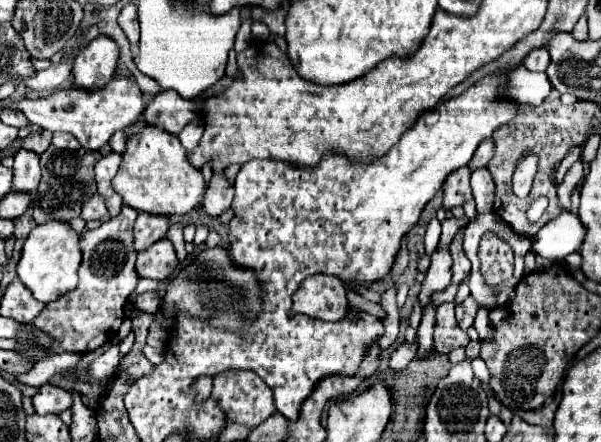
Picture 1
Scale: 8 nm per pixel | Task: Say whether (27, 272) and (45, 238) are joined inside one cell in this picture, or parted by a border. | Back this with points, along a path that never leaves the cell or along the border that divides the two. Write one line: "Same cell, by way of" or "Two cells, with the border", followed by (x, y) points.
Same cell, by way of (26, 271)

